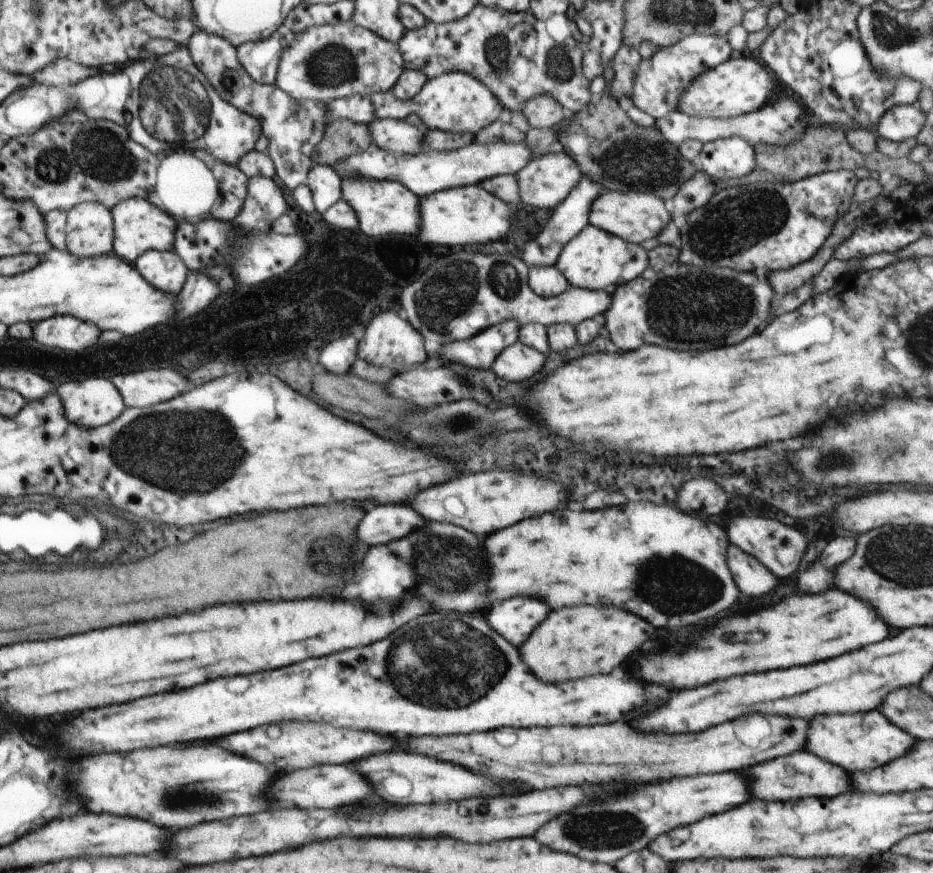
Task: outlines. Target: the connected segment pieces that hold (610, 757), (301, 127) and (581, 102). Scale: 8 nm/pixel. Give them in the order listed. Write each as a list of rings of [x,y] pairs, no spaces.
[[[752,714],[752,716],[744,716],[738,720],[732,720],[732,722],[726,722],[726,724],[720,724],[720,726],[712,726],[704,732],[690,732],[690,734],[666,734],[666,732],[640,732],[636,728],[630,728],[626,726],[624,722],[612,722],[612,724],[598,724],[598,726],[560,726],[560,728],[500,728],[500,730],[490,730],[490,732],[476,732],[476,734],[468,733],[462,734],[462,736],[438,736],[438,735],[422,735],[410,736],[410,738],[402,738],[402,744],[398,744],[398,748],[406,750],[406,752],[420,752],[420,754],[426,754],[426,756],[432,756],[436,760],[448,760],[450,764],[458,764],[458,766],[465,769],[472,770],[476,774],[484,774],[484,776],[492,776],[496,780],[522,780],[526,782],[528,786],[532,788],[552,788],[552,786],[592,786],[594,782],[596,784],[610,784],[610,780],[614,782],[654,782],[658,780],[668,780],[672,776],[696,776],[696,774],[708,774],[708,772],[728,772],[728,770],[742,770],[746,766],[752,766],[752,764],[760,764],[760,762],[766,762],[768,758],[778,758],[778,756],[786,756],[790,752],[796,752],[796,750],[802,750],[804,748],[804,740],[806,740],[806,730],[808,730],[808,722],[806,720],[800,720],[800,718],[786,718],[786,716],[762,716],[762,714]]]
[[[194,29],[186,44],[195,64],[207,76],[208,82],[225,101],[237,109],[256,117],[260,121],[261,132],[268,139],[267,154],[275,164],[275,173],[290,189],[306,183],[308,173],[313,167],[312,153],[323,139],[329,122],[327,104],[312,99],[296,100],[278,85],[256,82],[240,64],[237,48],[219,36]]]
[[[477,2],[476,6],[460,20],[442,24],[427,21],[417,31],[407,30],[397,45],[402,53],[405,69],[423,72],[428,79],[450,71],[468,73],[488,87],[500,101],[505,113],[513,110],[522,111],[527,101],[544,95],[555,98],[567,113],[572,114],[584,111],[591,104],[591,80],[584,76],[581,66],[583,45],[578,40],[558,44],[548,35],[544,22],[537,19],[530,10],[511,13],[502,9],[488,8]]]

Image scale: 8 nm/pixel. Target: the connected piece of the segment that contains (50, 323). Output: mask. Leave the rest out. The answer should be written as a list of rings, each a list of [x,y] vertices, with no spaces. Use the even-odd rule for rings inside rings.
[[[64,315],[33,324],[32,338],[47,347],[75,352],[100,342],[100,332],[95,324]]]

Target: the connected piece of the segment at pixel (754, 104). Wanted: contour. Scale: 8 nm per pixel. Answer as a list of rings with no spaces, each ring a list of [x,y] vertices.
[[[747,53],[734,54],[727,61],[693,78],[689,90],[680,93],[677,110],[691,117],[729,119],[767,105],[780,91],[776,93],[774,78],[758,62],[748,58]]]

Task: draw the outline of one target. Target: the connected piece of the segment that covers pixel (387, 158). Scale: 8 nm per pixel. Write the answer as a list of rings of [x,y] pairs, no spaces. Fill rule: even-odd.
[[[474,140],[471,145],[455,151],[428,151],[416,154],[385,151],[372,143],[364,152],[343,159],[334,170],[342,179],[360,175],[374,180],[396,181],[403,184],[417,197],[423,197],[449,188],[478,185],[483,180],[498,175],[516,175],[532,158],[534,158],[533,153],[525,142],[500,141],[483,145]]]

